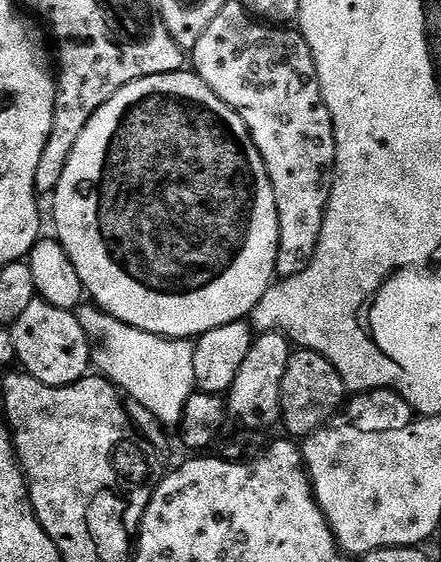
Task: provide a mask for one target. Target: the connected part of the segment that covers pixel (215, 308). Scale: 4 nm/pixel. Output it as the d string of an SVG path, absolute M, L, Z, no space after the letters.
M193 72L161 74L148 76L120 88L108 104L101 106L88 120L68 164L60 184L54 189L54 222L58 225L57 241L62 243L64 252L76 264L76 273L80 275L82 289L90 294L95 303L107 314L118 318L124 324L140 328L149 334L161 334L164 338L197 339L212 328L249 319L250 313L260 304L264 292L268 292L276 275L276 256L280 244L280 220L276 212L276 196L272 192L272 180L268 180L268 168L256 148L250 135L250 129L240 120L240 116L204 80Z

